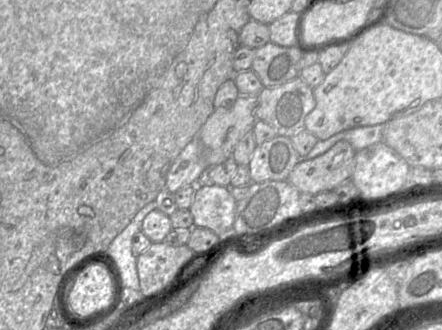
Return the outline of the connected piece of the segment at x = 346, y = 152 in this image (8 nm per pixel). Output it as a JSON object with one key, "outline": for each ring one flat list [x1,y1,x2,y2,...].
{"outline":[[339,141,314,159,301,159,287,181,300,193,317,195,333,191,351,179,355,155,356,151,350,143]]}

